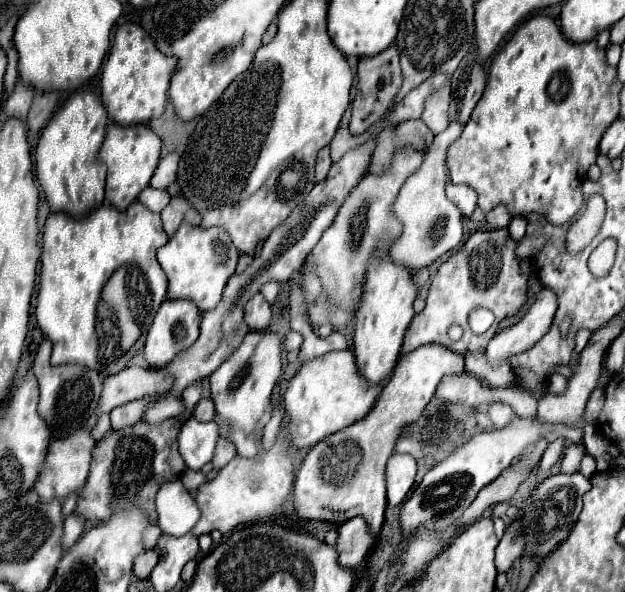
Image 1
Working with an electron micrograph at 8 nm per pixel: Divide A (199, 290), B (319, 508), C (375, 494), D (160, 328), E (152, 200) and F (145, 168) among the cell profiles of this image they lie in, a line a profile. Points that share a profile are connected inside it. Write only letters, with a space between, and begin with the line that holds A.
A
B C
D
E
F

